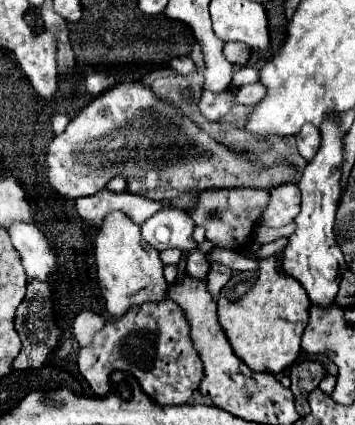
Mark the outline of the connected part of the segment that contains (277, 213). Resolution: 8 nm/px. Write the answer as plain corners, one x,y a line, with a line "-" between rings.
293,183
279,185
271,191
271,201
269,201
269,207
265,209
261,221
267,227
283,227
297,217
299,205
301,205
299,187

